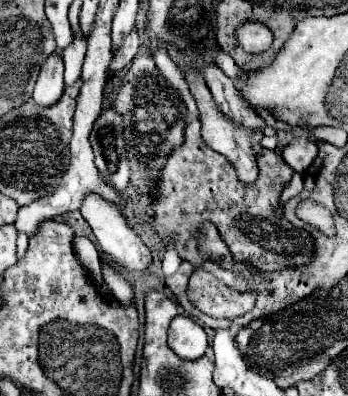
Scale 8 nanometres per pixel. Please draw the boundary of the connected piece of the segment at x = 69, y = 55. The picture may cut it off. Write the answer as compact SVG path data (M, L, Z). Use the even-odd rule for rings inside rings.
M73 33L73 43L65 47L63 51L63 59L65 59L65 85L75 83L81 77L81 63L87 51L87 43L85 39L81 39L81 35Z

